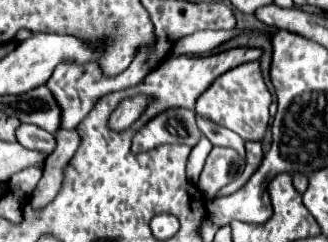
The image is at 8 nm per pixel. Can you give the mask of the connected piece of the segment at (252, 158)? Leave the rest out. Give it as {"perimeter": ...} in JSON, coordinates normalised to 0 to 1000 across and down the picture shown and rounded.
{"perimeter":[[[753,583],[747,591],[750,624],[750,690],[741,715],[707,748],[692,769],[680,773],[655,810],[655,822],[698,806],[729,785],[759,744],[771,707],[790,690],[796,657],[802,657],[802,624],[796,624],[796,591],[777,591],[777,583]]]}

